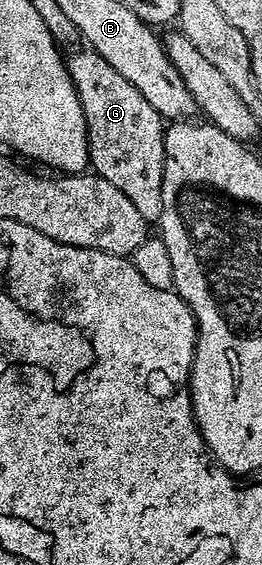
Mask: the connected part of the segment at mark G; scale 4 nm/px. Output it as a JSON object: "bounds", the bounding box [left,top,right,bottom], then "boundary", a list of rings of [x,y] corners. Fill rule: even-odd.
{"bounds":[68,49,166,224],"boundary":[[[81,49],[74,55],[69,55],[68,65],[70,79],[74,81],[78,99],[84,108],[86,135],[90,145],[90,166],[93,173],[108,180],[108,184],[113,184],[115,188],[120,188],[120,192],[124,192],[124,196],[128,196],[128,200],[136,204],[140,216],[144,216],[148,224],[161,223],[164,208],[162,181],[164,180],[164,152],[166,151],[164,120],[158,115],[156,108],[152,108],[152,104],[148,104],[148,100],[144,100],[144,96],[140,96],[140,92],[136,92],[136,88],[128,84],[128,80],[124,80],[124,76],[120,76],[116,68],[112,68],[112,64],[108,64],[108,60],[101,58],[95,50]]]}

